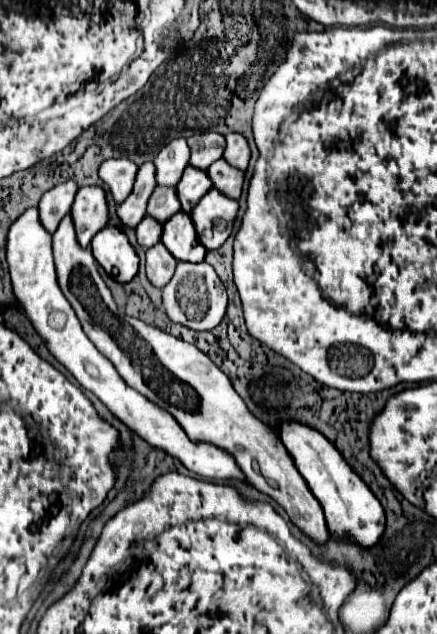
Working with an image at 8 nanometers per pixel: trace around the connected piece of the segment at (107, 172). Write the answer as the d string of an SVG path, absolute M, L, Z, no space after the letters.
M107 159L99 167L99 177L109 185L117 203L123 203L135 183L137 165L131 159Z

